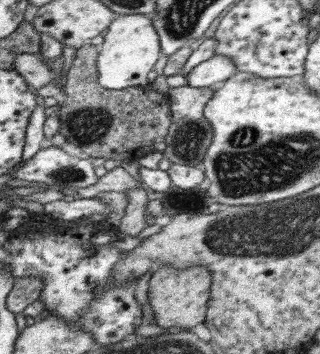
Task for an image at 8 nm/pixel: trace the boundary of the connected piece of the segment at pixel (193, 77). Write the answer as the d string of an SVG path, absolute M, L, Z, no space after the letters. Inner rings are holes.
M211 55L191 68L185 79L190 87L209 88L214 82L224 82L235 72L236 66L231 58L225 55Z

